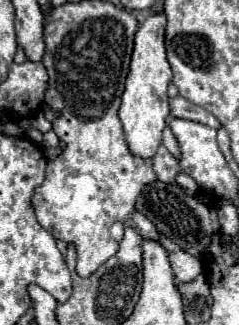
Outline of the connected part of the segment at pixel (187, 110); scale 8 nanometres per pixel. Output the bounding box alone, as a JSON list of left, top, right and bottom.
[171,96,221,130]

